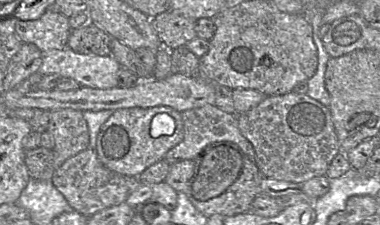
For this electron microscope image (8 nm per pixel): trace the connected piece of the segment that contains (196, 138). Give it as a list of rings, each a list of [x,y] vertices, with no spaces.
[[[204,105],[182,112],[184,123],[184,138],[173,147],[165,156],[165,159],[172,165],[181,160],[196,160],[200,153],[210,144],[215,142],[232,142],[253,161],[256,153],[252,144],[243,136],[239,129],[238,115],[228,113],[214,105]]]

